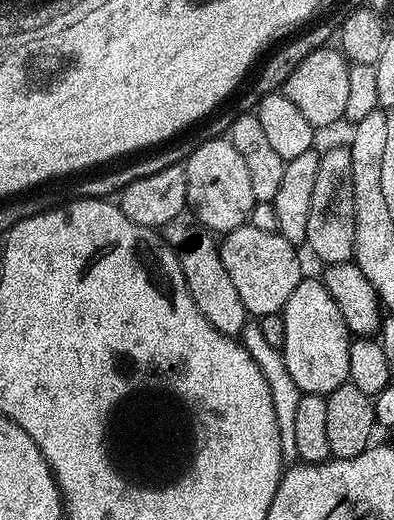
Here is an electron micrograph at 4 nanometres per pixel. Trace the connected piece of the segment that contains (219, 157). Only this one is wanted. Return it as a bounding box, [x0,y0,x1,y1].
[184,138,257,234]

